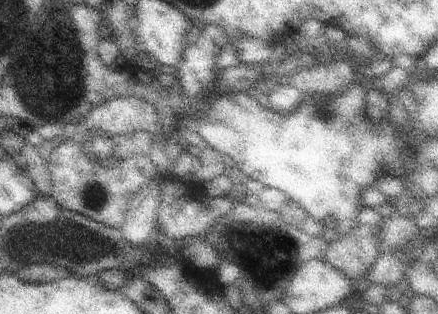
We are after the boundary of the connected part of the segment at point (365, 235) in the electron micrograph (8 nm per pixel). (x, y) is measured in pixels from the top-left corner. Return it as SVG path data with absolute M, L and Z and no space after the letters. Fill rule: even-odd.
M362 208L354 228L330 244L324 260L346 272L350 280L362 278L380 256L380 228L384 228L384 218L372 208Z

